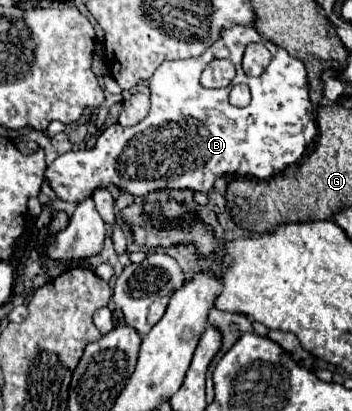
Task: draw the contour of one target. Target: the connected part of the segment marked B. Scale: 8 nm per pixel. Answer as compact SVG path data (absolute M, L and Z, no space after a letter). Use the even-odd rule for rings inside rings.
M236 26L224 34L216 46L208 48L202 56L190 60L170 60L164 62L156 74L150 78L150 112L148 116L132 128L122 128L118 124L108 126L96 146L92 150L76 150L58 156L44 172L44 182L54 190L54 194L66 202L82 202L96 188L106 188L108 184L116 184L118 188L134 194L146 196L156 188L190 188L196 192L196 202L206 204L206 192L214 188L214 180L218 176L236 174L248 178L270 178L282 172L286 166L292 166L302 160L302 156L310 150L316 138L316 122L312 116L312 104L308 98L308 82L306 68L298 58L292 58L284 48L264 40L254 28ZM250 42L266 44L272 52L272 60L262 76L248 78L242 70L242 54ZM214 58L228 58L236 66L234 84L246 82L252 90L252 102L246 108L236 108L228 102L230 86L226 88L204 88L200 84L200 74L208 62Z

